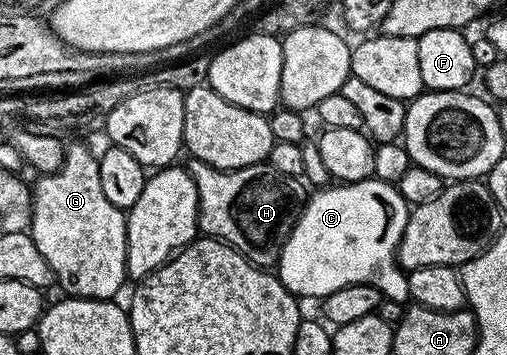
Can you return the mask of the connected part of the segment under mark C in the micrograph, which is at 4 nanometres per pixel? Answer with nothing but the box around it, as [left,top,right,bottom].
[276,178,408,305]

